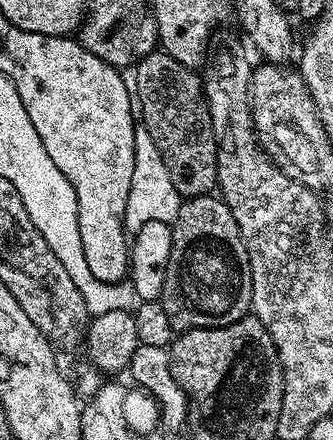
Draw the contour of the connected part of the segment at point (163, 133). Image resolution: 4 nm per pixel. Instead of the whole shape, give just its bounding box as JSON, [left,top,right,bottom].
[136,48,217,199]

